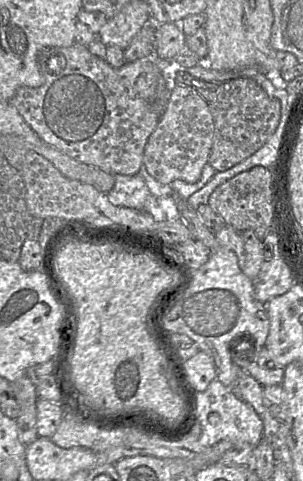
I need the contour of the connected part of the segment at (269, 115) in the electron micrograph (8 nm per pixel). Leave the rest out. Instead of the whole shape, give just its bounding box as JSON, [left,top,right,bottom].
[208,77,280,172]

